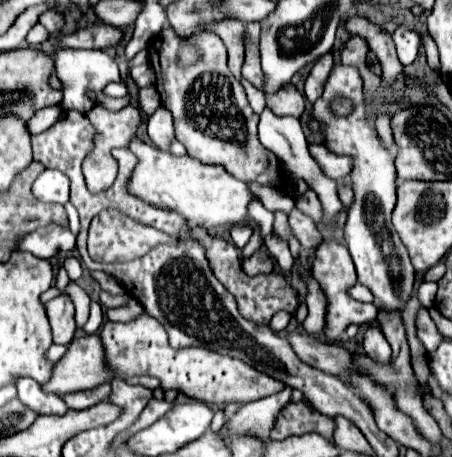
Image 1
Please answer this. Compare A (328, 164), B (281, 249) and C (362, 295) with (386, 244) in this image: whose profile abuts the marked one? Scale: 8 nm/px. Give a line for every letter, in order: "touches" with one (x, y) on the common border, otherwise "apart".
A: touches (339, 155)
B: apart
C: touches (368, 290)

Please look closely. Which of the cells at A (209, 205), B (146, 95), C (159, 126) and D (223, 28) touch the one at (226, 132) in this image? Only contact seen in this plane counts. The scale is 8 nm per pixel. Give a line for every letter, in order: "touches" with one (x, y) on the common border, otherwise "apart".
A: touches (217, 165)
B: touches (159, 97)
C: touches (171, 117)
D: touches (226, 52)

